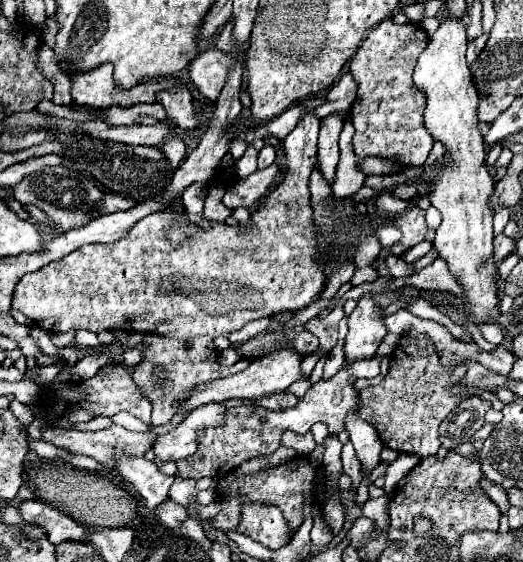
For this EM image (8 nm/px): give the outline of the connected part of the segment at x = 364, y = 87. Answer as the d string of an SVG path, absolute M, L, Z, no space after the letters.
M386 19L366 35L358 53L350 61L350 73L358 81L358 97L350 111L352 123L356 127L352 143L354 143L354 153L360 159L370 155L382 157L382 159L412 159L414 165L424 165L424 161L428 159L434 139L430 133L426 133L424 119L422 119L426 97L422 95L422 91L418 91L418 87L414 87L414 81L412 81L416 61L420 53L426 49L426 45L428 45L428 35L418 23L398 25L392 19Z

